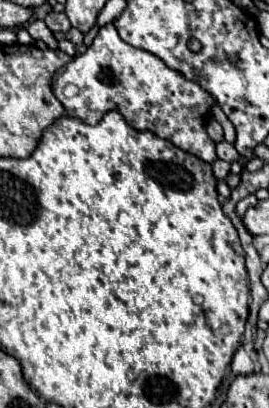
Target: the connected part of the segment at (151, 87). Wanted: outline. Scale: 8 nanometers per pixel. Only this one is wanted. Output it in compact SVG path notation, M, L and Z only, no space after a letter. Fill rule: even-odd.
M113 23L103 25L89 49L56 72L52 89L67 115L87 125L97 125L107 111L115 109L137 131L151 131L207 163L217 159L215 143L205 131L205 121L211 117L215 97L197 81L185 79L183 73L163 65L153 53L127 45ZM67 85L79 89L75 97L65 97L63 89Z

